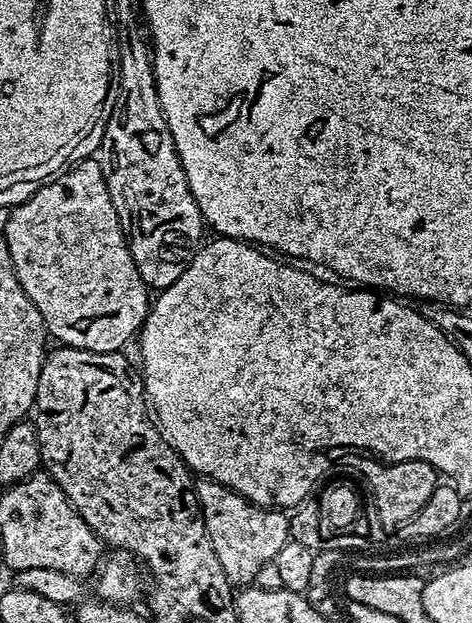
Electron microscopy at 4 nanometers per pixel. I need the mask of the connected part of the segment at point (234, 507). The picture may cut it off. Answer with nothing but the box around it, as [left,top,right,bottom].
[195,478,291,588]

